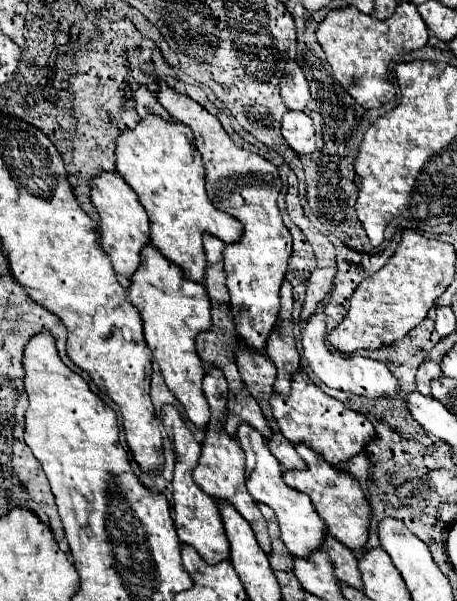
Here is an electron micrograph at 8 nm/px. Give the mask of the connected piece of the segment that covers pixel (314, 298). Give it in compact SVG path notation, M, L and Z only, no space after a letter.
M326 266L326 268L316 268L308 280L308 288L306 288L306 300L304 300L304 308L302 308L302 320L306 320L310 314L314 314L314 310L318 308L318 304L324 302L324 296L332 290L332 280L336 276L336 266Z

